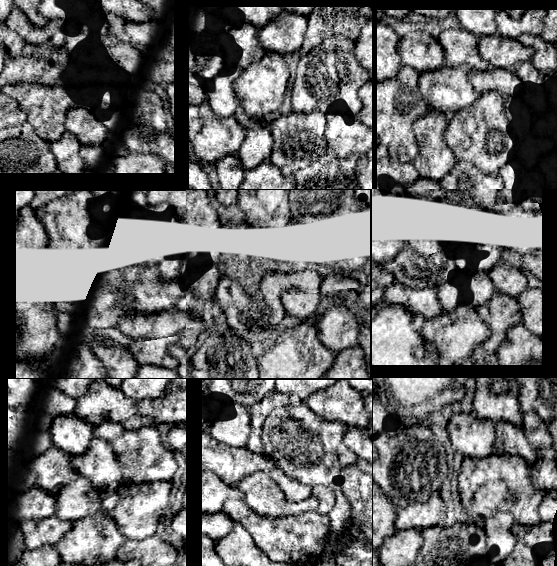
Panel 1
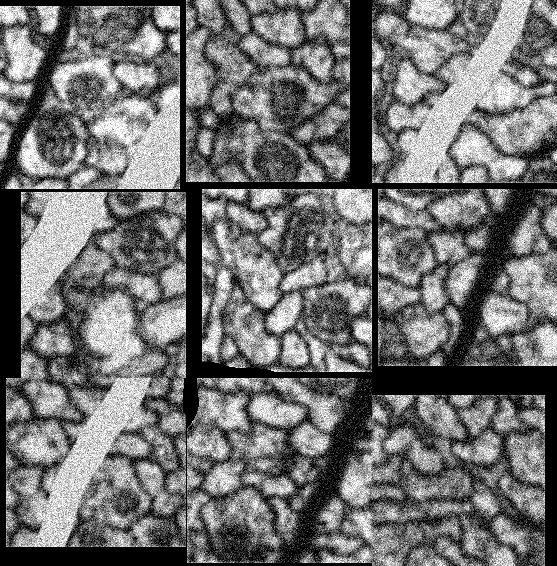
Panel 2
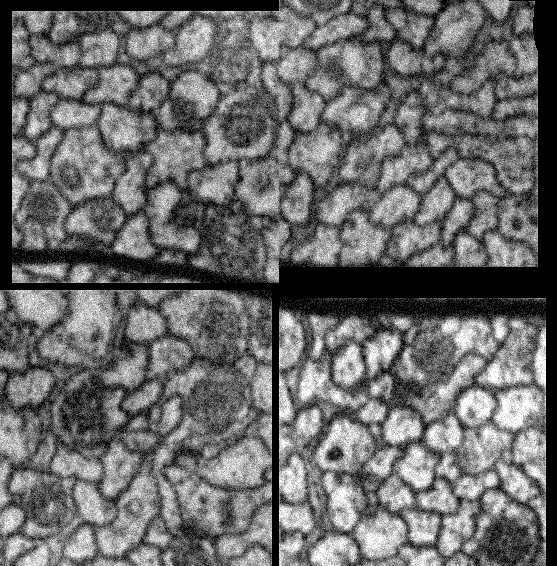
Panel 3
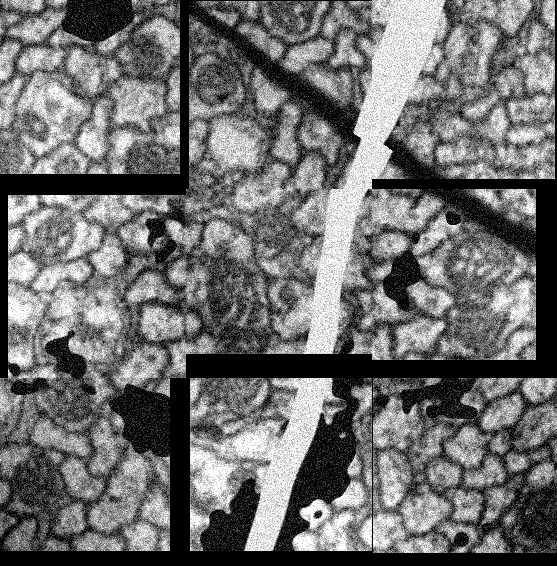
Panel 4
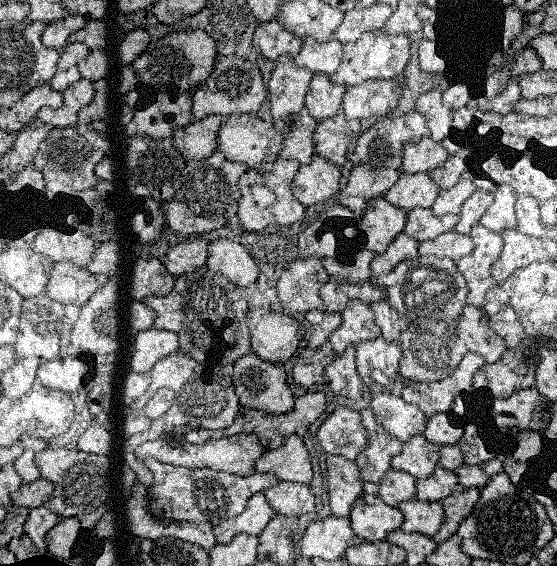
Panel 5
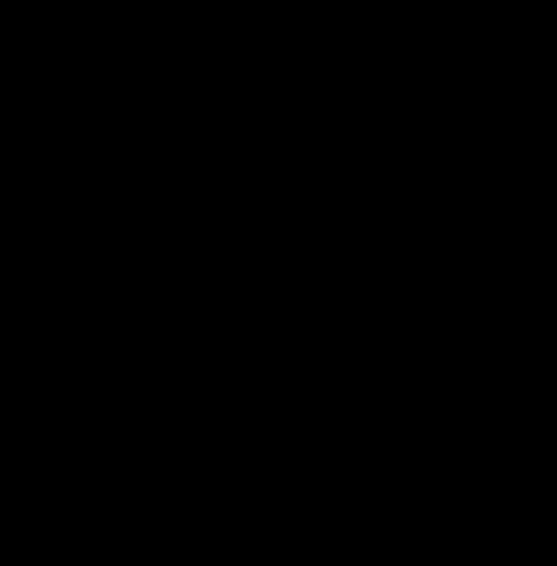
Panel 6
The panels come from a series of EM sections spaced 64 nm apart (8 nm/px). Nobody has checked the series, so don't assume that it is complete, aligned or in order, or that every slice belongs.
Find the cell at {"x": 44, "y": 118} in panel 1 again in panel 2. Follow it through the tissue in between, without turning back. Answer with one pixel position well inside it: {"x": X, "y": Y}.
{"x": 387, "y": 546}

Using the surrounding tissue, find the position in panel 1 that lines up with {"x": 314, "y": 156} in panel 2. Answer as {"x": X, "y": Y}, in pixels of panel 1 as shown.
{"x": 96, "y": 360}

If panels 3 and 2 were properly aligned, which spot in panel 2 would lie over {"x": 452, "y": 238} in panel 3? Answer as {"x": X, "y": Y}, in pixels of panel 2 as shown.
{"x": 240, "y": 35}

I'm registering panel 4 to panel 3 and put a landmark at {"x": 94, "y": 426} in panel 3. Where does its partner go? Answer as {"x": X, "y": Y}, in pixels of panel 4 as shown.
{"x": 77, "y": 399}

